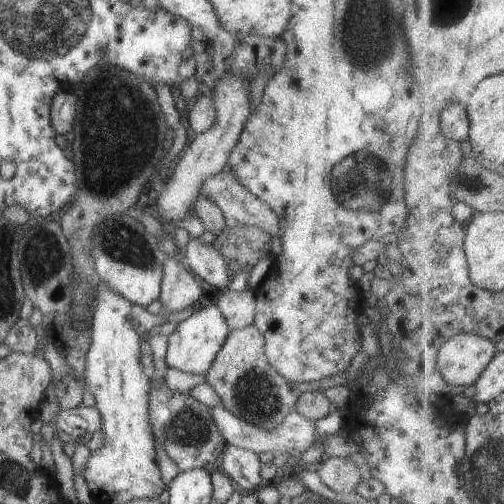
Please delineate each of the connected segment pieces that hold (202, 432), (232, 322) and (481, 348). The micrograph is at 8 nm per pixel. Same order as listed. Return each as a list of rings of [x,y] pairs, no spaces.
[[[167,383],[158,384],[158,386],[150,385],[148,412],[153,438],[164,446],[164,452],[178,466],[179,472],[206,468],[208,464],[219,464],[226,442],[220,430],[216,428],[216,422],[207,404],[192,398],[190,392],[187,394],[174,392]]]
[[[248,287],[244,292],[226,289],[217,300],[218,310],[222,312],[232,330],[240,330],[253,324],[256,314],[255,304],[255,289]]]
[[[459,333],[440,349],[439,374],[451,389],[461,389],[478,380],[499,354],[496,342],[474,333]]]

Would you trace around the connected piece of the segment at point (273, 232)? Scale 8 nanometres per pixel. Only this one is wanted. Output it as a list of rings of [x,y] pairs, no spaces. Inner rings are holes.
[[[218,172],[200,186],[200,195],[214,200],[224,213],[226,226],[234,228],[249,225],[261,228],[271,236],[282,236],[280,220],[272,208],[247,188],[229,172]]]

